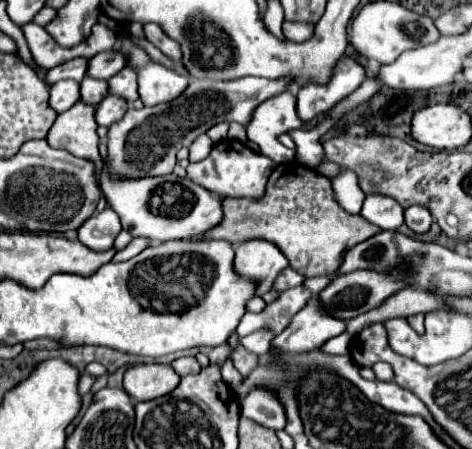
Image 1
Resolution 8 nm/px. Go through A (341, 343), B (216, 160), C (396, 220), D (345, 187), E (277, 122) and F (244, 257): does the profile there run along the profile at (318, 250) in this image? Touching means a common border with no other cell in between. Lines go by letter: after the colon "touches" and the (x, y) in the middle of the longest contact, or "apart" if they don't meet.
A: apart
B: touches (252, 198)
C: touches (370, 222)
D: touches (338, 201)
E: touches (285, 162)
F: touches (272, 243)

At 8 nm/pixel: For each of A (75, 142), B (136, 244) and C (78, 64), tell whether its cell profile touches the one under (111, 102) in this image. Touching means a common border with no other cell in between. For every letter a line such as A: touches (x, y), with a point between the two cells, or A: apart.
A: touches (94, 117)
B: apart
C: apart

